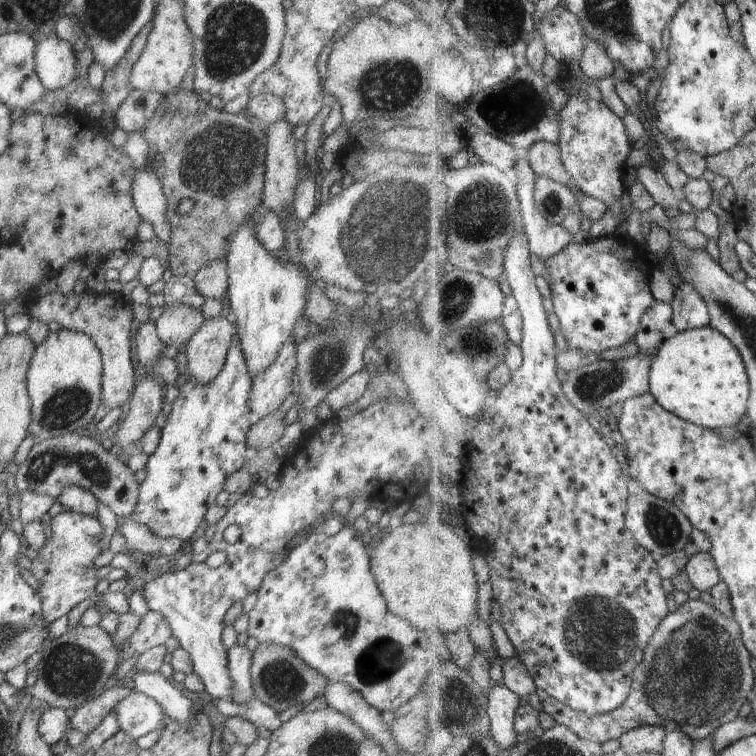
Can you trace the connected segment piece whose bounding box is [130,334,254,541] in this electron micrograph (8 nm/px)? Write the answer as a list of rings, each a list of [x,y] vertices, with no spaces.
[[[236,334],[234,340],[232,340],[232,346],[228,351],[225,364],[222,370],[220,370],[220,374],[216,376],[212,382],[208,382],[208,384],[198,384],[198,382],[195,382],[194,380],[189,380],[179,386],[179,396],[172,404],[172,411],[167,416],[166,425],[161,429],[161,438],[158,447],[155,452],[149,456],[148,462],[145,465],[146,478],[144,479],[144,482],[140,483],[138,502],[136,503],[134,512],[132,512],[130,516],[132,520],[135,520],[138,524],[148,526],[148,530],[150,530],[154,536],[158,536],[158,538],[172,538],[172,536],[174,536],[174,538],[180,538],[182,541],[190,541],[194,534],[199,533],[200,523],[204,520],[204,516],[206,516],[206,510],[208,510],[208,506],[216,504],[216,496],[224,490],[226,478],[228,478],[230,474],[234,474],[237,470],[247,468],[247,461],[250,459],[251,451],[247,446],[246,435],[254,420],[249,407],[252,383],[253,380],[250,378],[250,374],[248,374],[244,354],[242,354],[240,338],[238,338]]]

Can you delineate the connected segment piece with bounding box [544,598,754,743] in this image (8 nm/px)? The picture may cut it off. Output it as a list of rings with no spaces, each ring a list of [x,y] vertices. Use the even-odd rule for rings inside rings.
[[[700,598],[689,599],[675,613],[670,613],[664,624],[655,632],[644,664],[640,664],[640,672],[636,671],[636,684],[624,706],[619,706],[614,712],[589,714],[549,696],[544,702],[544,710],[551,714],[558,724],[575,729],[589,742],[621,740],[627,732],[646,725],[664,727],[669,732],[680,730],[696,741],[704,740],[713,736],[720,727],[736,720],[742,706],[753,696],[754,668],[750,664],[752,655],[744,642],[743,628],[739,621],[722,614],[712,602],[704,602]]]

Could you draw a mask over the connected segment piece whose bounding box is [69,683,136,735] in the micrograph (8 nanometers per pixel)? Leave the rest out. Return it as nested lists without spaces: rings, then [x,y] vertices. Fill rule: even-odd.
[[[120,683],[103,691],[100,696],[84,702],[69,713],[69,728],[85,735],[90,734],[108,716],[108,713],[116,706],[116,702],[124,700],[129,692],[135,693],[136,690],[133,686]]]

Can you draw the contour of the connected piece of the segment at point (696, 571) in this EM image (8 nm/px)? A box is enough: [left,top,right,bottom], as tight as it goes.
[686,553,723,592]

